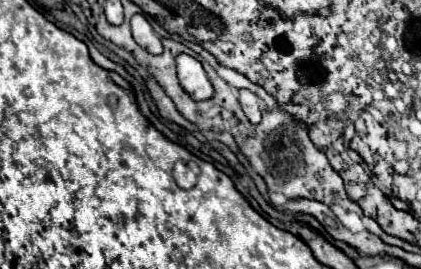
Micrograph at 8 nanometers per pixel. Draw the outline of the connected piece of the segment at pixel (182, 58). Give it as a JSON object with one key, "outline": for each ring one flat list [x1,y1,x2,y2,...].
{"outline":[[179,54,177,56,177,76,183,86,183,90,195,98,195,100,209,100,213,98,215,90,213,84,209,82,201,62,189,54]]}

